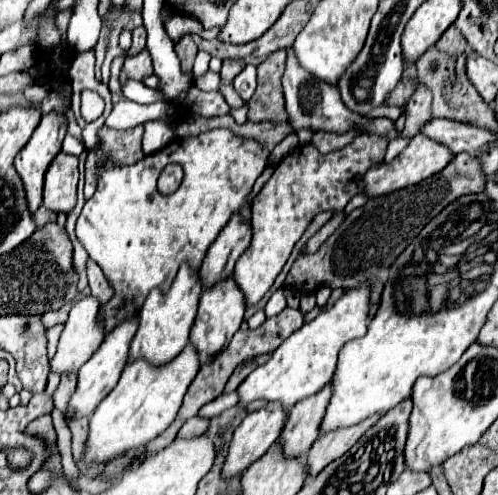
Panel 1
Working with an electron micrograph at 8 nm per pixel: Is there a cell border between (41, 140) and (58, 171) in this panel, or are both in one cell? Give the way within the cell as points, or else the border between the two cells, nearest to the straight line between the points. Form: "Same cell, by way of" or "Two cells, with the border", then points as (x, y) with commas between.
Two cells, with the border (42, 205), (43, 186), (47, 168), (51, 165), (53, 158), (62, 151)

